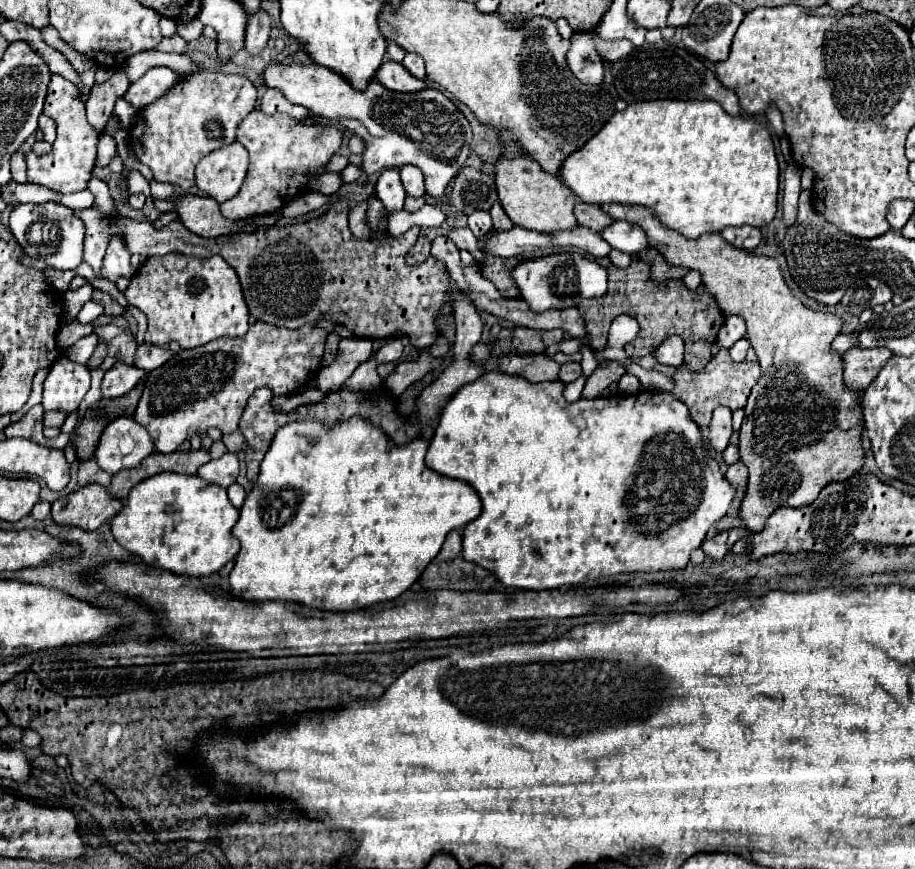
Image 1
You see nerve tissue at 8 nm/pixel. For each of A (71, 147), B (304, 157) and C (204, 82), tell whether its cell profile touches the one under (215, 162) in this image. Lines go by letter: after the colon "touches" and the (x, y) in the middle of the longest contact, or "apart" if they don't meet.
A: apart
B: touches (246, 171)
C: touches (207, 154)

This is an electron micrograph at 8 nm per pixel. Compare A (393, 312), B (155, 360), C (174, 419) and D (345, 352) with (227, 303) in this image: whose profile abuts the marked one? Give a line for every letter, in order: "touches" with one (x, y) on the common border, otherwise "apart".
A: touches (211, 256)
B: touches (156, 345)
C: touches (217, 338)
D: apart

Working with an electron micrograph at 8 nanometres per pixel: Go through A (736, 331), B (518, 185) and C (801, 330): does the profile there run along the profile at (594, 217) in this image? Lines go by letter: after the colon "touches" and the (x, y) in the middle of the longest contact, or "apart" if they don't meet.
A: apart
B: touches (573, 212)
C: touches (606, 213)

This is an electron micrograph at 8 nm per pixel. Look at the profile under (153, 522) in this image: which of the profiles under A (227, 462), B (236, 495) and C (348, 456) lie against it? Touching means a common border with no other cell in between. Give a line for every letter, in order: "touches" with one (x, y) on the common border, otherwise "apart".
A: touches (209, 482)
B: touches (230, 500)
C: touches (235, 536)

